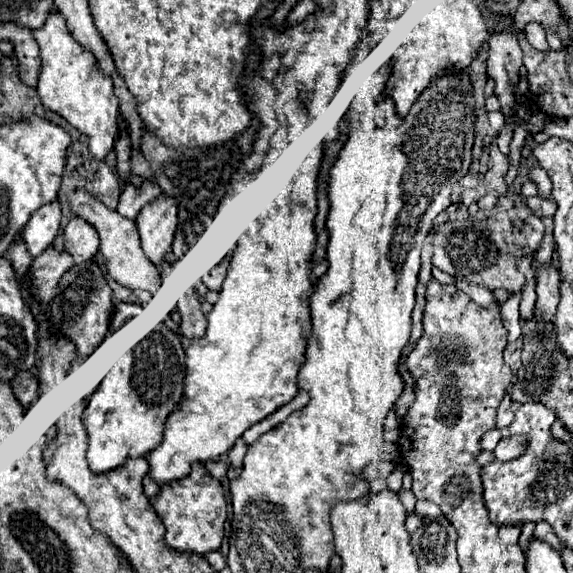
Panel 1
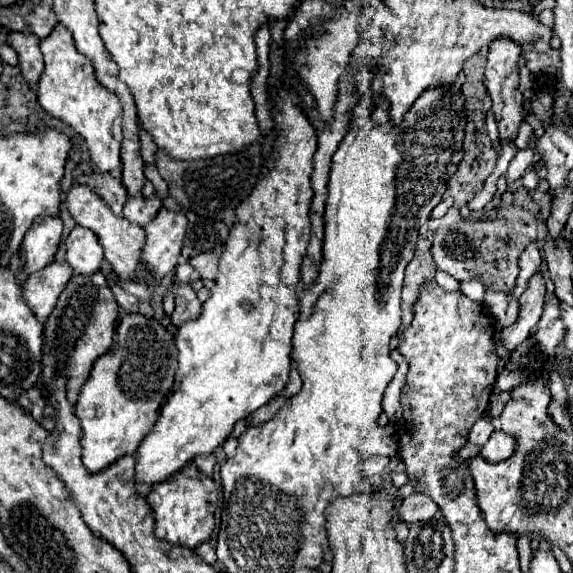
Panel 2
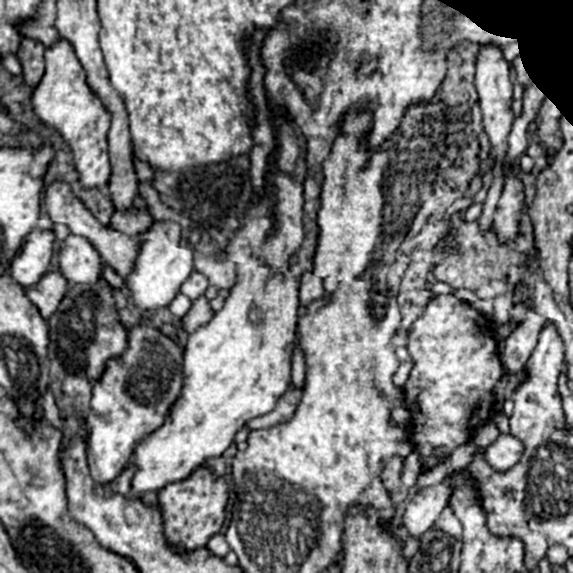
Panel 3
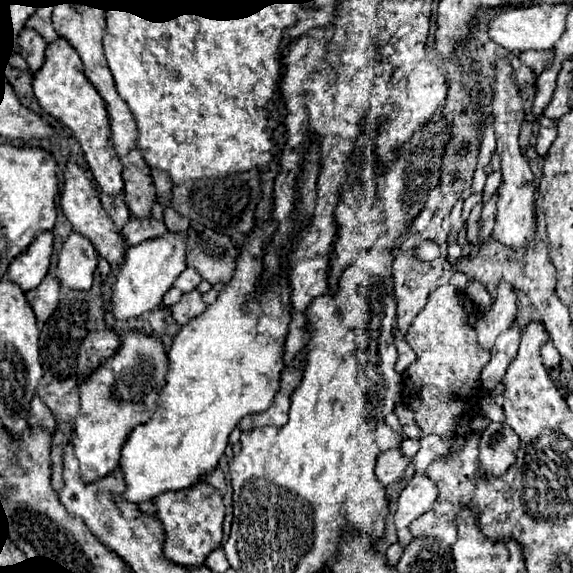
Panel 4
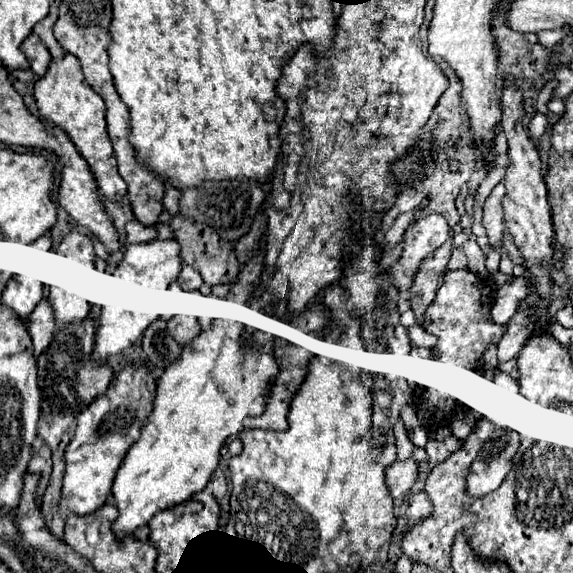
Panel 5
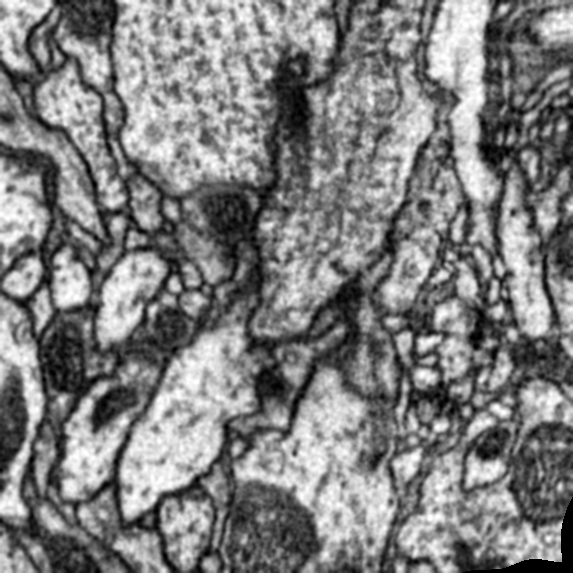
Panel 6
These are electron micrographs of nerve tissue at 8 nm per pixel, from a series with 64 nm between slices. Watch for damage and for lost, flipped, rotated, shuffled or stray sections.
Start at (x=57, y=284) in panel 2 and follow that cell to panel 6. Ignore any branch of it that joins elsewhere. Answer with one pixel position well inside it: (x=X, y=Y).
(x=40, y=305)

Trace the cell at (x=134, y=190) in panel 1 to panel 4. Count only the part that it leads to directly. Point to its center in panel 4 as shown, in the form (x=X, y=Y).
(x=138, y=230)

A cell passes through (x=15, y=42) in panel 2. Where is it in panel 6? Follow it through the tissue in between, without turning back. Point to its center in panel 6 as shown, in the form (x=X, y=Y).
(x=38, y=44)

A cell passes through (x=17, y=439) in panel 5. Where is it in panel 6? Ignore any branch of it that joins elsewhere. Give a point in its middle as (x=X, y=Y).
(x=4, y=328)

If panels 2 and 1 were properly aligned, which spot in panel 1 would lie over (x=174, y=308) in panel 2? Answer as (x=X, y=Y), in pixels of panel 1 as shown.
(x=181, y=318)

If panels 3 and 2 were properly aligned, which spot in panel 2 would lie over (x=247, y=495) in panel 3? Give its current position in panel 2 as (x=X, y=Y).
(x=237, y=503)

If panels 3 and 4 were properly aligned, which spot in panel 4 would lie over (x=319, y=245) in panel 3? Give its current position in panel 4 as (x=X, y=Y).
(x=331, y=241)

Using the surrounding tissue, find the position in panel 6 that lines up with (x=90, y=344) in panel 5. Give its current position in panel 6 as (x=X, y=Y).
(x=94, y=320)

